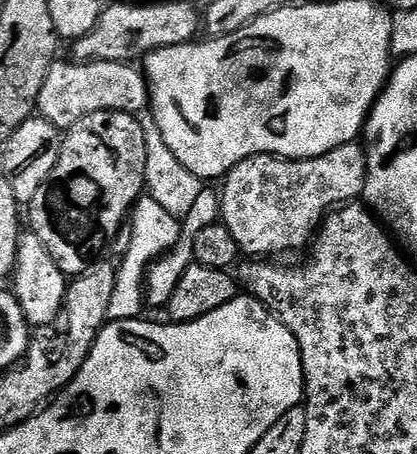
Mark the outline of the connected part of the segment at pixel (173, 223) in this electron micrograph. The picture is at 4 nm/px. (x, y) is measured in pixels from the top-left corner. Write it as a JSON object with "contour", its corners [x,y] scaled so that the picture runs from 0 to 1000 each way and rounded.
{"contour":[[[341,430],[314,469],[314,542],[288,566],[290,581],[278,584],[276,641],[261,676],[261,705],[326,705],[341,694],[348,665],[348,606],[357,584],[400,555],[412,555],[434,522],[434,485],[400,469],[372,436]]]}

